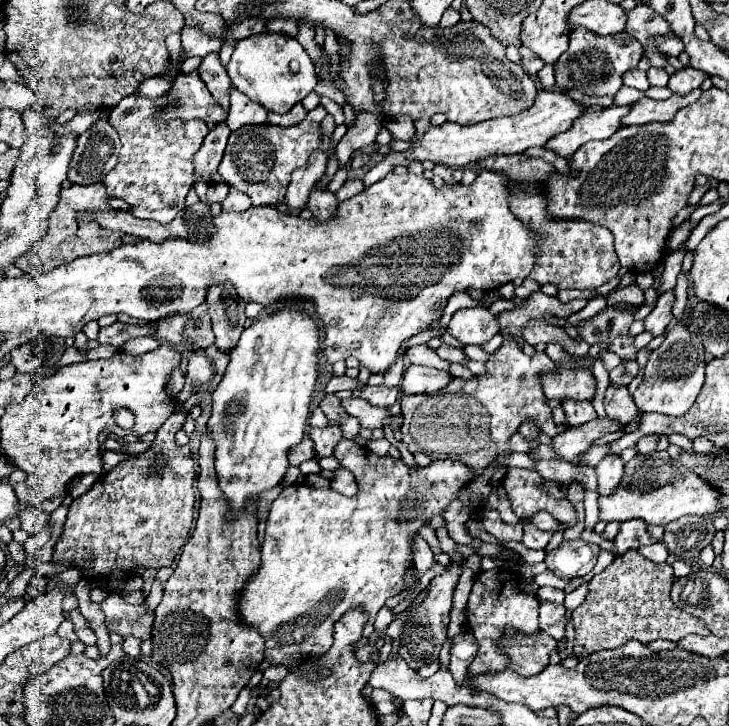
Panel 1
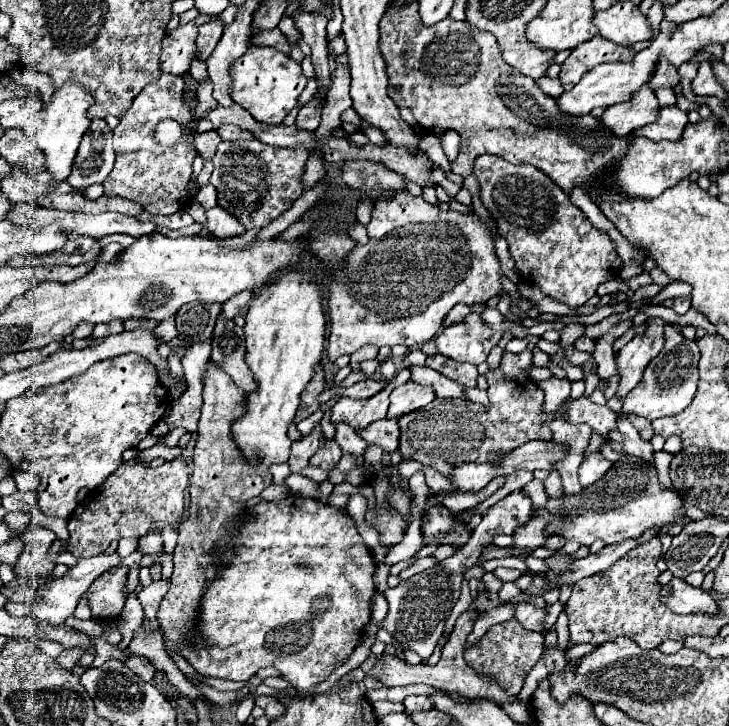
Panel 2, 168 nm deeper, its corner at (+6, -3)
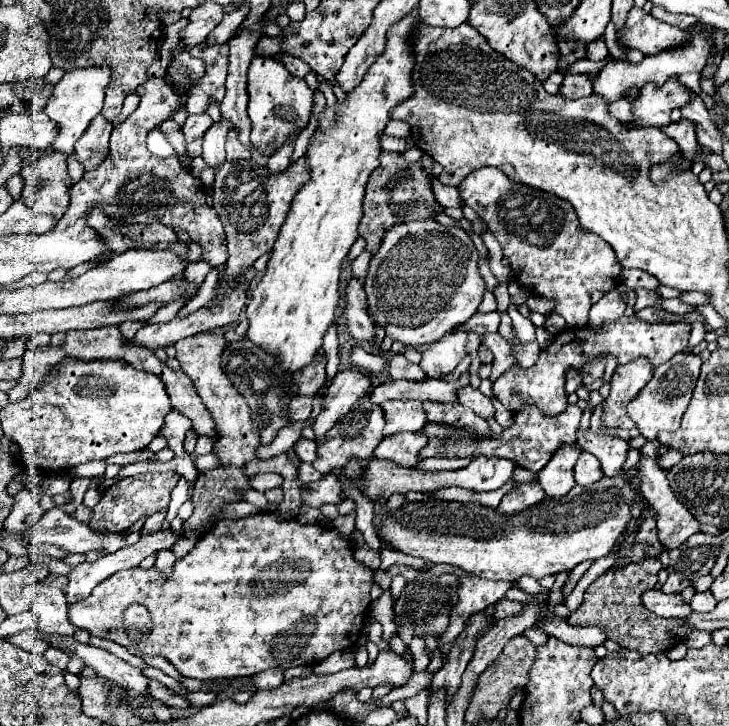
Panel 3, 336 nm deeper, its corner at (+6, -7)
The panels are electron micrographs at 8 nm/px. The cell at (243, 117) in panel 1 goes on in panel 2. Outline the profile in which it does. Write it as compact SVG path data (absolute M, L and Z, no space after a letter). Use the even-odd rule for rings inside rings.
M223 125L217 129L217 133L221 135L223 141L235 141L235 139L251 139L253 133L251 131L243 131L241 127L235 125Z

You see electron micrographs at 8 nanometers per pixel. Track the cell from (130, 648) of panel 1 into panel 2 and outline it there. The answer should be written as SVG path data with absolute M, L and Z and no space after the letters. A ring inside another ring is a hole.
M129 653L123 661L133 673L137 673L143 681L153 681L153 673L155 673L155 667L149 663L147 657L143 655L137 655L137 653Z

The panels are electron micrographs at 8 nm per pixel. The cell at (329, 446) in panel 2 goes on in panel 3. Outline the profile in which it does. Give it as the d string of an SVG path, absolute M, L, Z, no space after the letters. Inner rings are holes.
M301 463L301 465L299 465L297 475L299 475L299 485L307 485L307 483L311 483L311 481L315 481L315 479L321 479L321 477L323 477L319 471L315 471L315 469L313 469L313 465L311 465L311 463Z

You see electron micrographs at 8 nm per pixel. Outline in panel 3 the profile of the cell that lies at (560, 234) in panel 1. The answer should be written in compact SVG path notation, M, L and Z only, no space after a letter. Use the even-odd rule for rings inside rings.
M497 167L473 171L459 185L461 199L489 227L501 243L503 255L509 259L513 277L533 293L555 303L557 313L567 321L567 327L577 329L587 325L591 309L591 291L607 293L617 287L623 267L617 265L615 251L599 235L583 231L571 203L513 183Z

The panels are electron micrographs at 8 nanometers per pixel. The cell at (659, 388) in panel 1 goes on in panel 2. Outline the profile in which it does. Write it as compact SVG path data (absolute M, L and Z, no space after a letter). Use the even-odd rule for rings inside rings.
M665 325L665 347L655 359L651 359L651 363L643 373L643 379L623 399L623 411L645 417L649 421L681 413L697 393L699 383L697 363L699 363L697 343L681 335L673 325Z

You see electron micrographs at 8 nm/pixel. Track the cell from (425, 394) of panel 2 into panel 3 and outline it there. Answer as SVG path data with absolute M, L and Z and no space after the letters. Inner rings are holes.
M387 401L381 403L381 409L385 413L385 429L383 437L391 437L405 431L419 431L425 427L425 411L415 403L403 403L403 401Z

